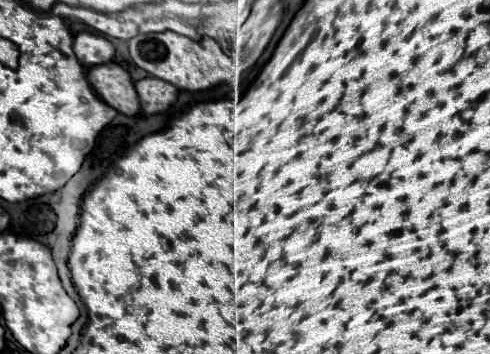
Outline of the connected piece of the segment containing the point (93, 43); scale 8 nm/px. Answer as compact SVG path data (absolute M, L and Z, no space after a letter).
M78 33L74 37L74 55L86 67L108 63L114 57L114 45L96 33Z

